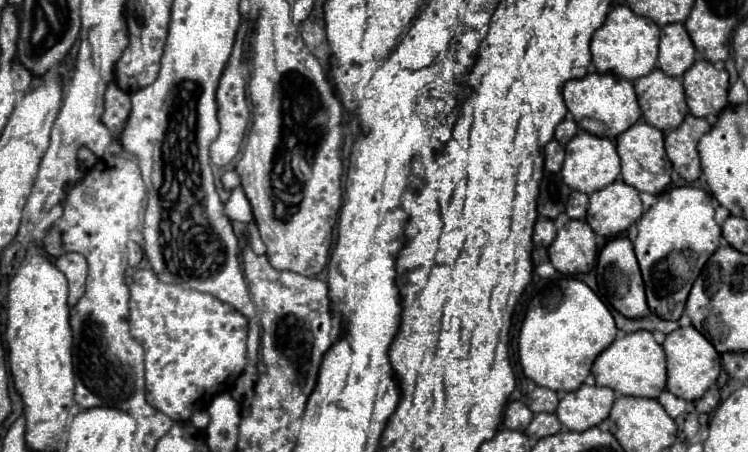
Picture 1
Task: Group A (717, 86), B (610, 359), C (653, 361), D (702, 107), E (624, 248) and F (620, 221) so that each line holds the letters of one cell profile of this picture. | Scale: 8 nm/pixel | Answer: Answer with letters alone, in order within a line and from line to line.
A D
B C
E
F

